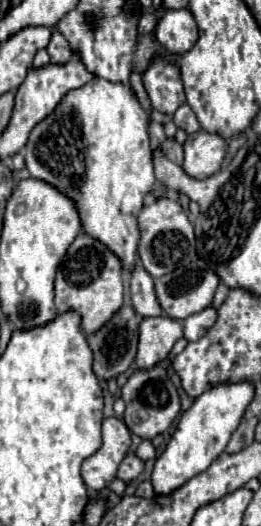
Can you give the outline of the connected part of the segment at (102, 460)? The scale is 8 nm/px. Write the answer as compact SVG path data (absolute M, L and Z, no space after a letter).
M103 420L103 446L83 462L81 474L91 492L101 492L117 478L117 466L131 448L131 436L123 420Z

